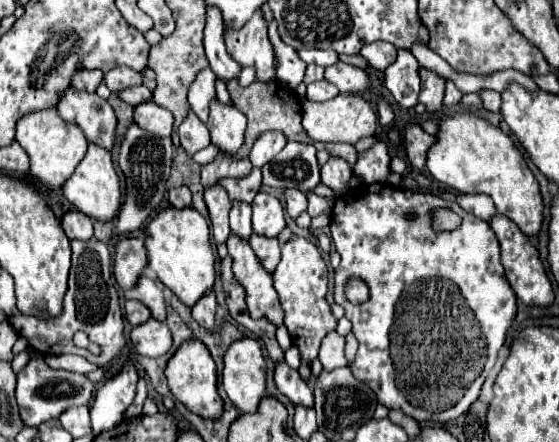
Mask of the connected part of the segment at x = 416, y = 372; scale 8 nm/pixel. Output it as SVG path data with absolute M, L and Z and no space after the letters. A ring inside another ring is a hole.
M360 183L358 187L338 195L338 199L334 201L334 207L332 207L332 223L330 223L330 233L332 233L332 243L336 247L336 251L340 253L342 261L340 261L340 267L336 269L336 289L334 289L334 299L336 303L340 303L344 309L346 309L346 317L352 321L354 329L352 333L356 335L360 347L358 347L358 353L356 353L356 361L350 365L350 369L354 371L354 377L356 379L362 379L368 387L372 387L372 391L376 393L378 401L384 403L388 409L400 409L404 411L406 415L410 415L412 419L416 421L426 421L426 423L448 423L448 421L454 421L456 417L460 417L462 413L466 413L470 409L470 405L478 399L480 395L480 389L482 389L482 383L488 375L488 371L492 369L492 365L496 363L496 357L498 357L498 351L500 347L504 345L506 341L506 331L510 329L512 321L514 321L514 315L516 315L516 295L504 275L504 267L500 263L500 245L498 245L498 239L494 235L494 231L490 231L488 223L478 219L476 215L470 215L466 211L462 211L454 201L446 201L446 199L440 199L440 197L432 197L432 195L420 195L420 193L412 193L412 191L406 191L406 189L396 189L388 183L374 183L374 185L366 185L366 183ZM438 207L444 207L444 209L450 209L454 213L458 213L462 217L462 225L454 231L436 231L432 227L432 221L430 221L430 215L434 209ZM408 213L416 213L418 217L416 219L408 219ZM350 279L362 279L368 289L370 289L370 297L368 301L360 303L360 305L352 305L344 291L346 291L346 283Z

